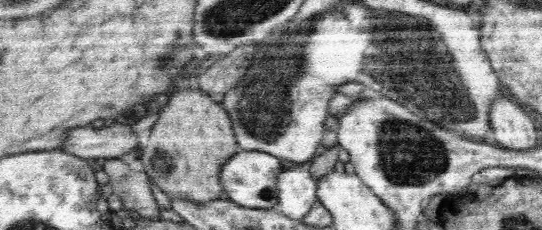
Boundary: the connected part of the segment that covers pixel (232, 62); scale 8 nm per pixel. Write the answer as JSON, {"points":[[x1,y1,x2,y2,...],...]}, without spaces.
{"points":[[253,44,238,46,231,54,220,56,219,59,204,73,199,75,199,90,208,94,215,102,221,103,228,90,235,88,241,78,255,61,257,48]]}

